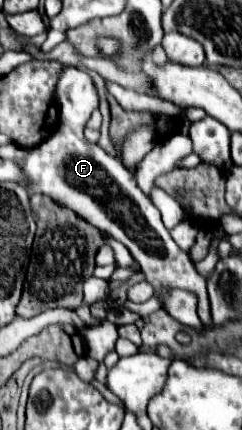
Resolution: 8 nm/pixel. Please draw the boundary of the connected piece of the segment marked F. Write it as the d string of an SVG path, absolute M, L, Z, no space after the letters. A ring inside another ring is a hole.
M61 127L61 131L29 149L29 157L19 163L33 181L31 191L49 195L53 201L63 203L91 225L121 241L131 251L153 289L185 289L195 293L199 319L203 325L213 327L203 275L199 275L191 257L171 239L157 207L135 185L135 177L125 171L119 159L107 155L99 145L89 143L83 137L83 129L85 127Z

